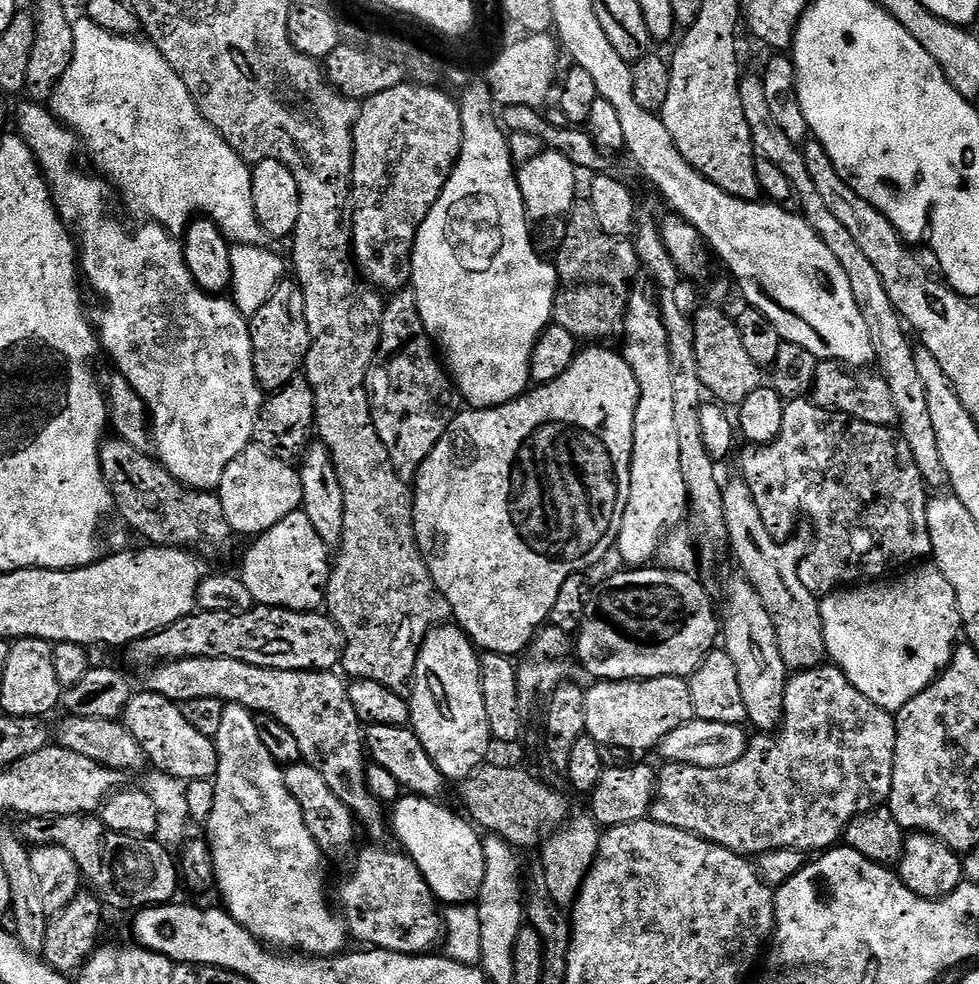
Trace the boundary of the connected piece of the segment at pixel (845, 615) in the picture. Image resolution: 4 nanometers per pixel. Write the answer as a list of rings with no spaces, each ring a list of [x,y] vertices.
[[[916,566],[897,580],[884,578],[879,582],[864,582],[829,593],[820,600],[822,626],[826,634],[828,660],[846,674],[848,681],[870,702],[890,713],[897,713],[910,698],[922,694],[943,672],[956,649],[962,632],[958,602],[950,582],[935,566]]]

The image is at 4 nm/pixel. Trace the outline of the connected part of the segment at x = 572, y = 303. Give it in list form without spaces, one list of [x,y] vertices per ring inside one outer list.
[[[580,202],[573,207],[566,217],[568,225],[564,228],[564,241],[556,252],[556,301],[552,307],[552,320],[562,330],[570,330],[580,342],[604,342],[607,336],[612,336],[624,327],[624,316],[628,313],[628,300],[634,291],[632,279],[638,273],[636,246],[631,239],[623,236],[611,236],[598,226],[598,218],[594,218],[594,210],[586,202]]]

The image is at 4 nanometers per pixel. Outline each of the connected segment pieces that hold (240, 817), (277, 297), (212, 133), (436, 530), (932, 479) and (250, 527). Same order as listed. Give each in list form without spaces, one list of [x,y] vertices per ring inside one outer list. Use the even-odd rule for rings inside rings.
[[[229,704],[222,714],[222,726],[218,729],[218,734],[214,738],[216,753],[218,754],[218,770],[215,774],[216,793],[214,794],[214,814],[206,822],[208,834],[206,841],[211,848],[213,858],[213,870],[215,872],[215,883],[224,891],[223,907],[234,919],[250,934],[254,934],[265,945],[271,946],[276,950],[291,950],[296,954],[306,956],[338,956],[349,947],[350,933],[346,927],[345,921],[338,915],[337,909],[328,905],[328,892],[324,889],[324,880],[320,877],[320,863],[325,862],[326,856],[321,851],[319,842],[314,835],[310,834],[309,827],[306,826],[306,819],[303,818],[302,806],[295,801],[293,794],[287,789],[284,781],[285,769],[276,762],[271,756],[266,746],[258,739],[258,726],[256,725],[256,716],[243,708],[241,704]]]
[[[284,278],[280,281],[266,304],[250,318],[250,327],[256,380],[265,393],[277,392],[279,388],[286,387],[294,377],[301,375],[304,360],[308,357],[308,347],[312,344],[312,335],[306,326],[306,298],[302,298],[302,290],[295,279]]]
[[[81,18],[78,22],[75,21],[72,24],[72,33],[74,34],[74,54],[72,55],[72,61],[66,70],[66,74],[62,74],[60,85],[52,93],[50,108],[61,124],[67,124],[76,133],[83,151],[85,148],[88,151],[89,158],[96,163],[97,169],[95,168],[95,171],[103,179],[109,181],[113,189],[119,190],[121,188],[124,191],[124,196],[128,199],[129,206],[138,215],[144,216],[140,218],[147,218],[153,224],[161,224],[170,233],[183,234],[187,232],[188,226],[192,223],[193,219],[201,216],[219,224],[220,231],[228,237],[233,245],[263,245],[266,240],[266,233],[260,224],[258,214],[254,210],[252,168],[247,160],[240,157],[225,142],[222,134],[218,134],[218,130],[214,130],[214,126],[210,126],[210,122],[206,122],[204,115],[196,109],[196,103],[190,94],[190,90],[186,90],[186,82],[182,82],[182,78],[178,78],[178,74],[172,69],[170,62],[166,62],[166,58],[157,50],[156,45],[144,38],[116,36],[114,33],[107,32],[105,29],[98,27],[92,20],[87,18]]]
[[[588,346],[585,347],[588,348],[585,352],[584,349],[577,351],[574,362],[570,362],[570,370],[566,370],[566,374],[561,374],[559,378],[554,378],[554,382],[550,382],[549,384],[533,387],[531,390],[525,392],[523,396],[519,396],[517,400],[511,400],[502,406],[494,406],[493,408],[469,407],[467,410],[457,411],[456,417],[448,423],[446,434],[442,434],[438,446],[434,446],[434,450],[430,450],[426,462],[422,462],[422,466],[416,472],[414,499],[412,501],[412,517],[414,518],[414,534],[420,547],[420,553],[424,555],[424,561],[430,570],[430,578],[434,578],[436,589],[444,595],[446,602],[450,602],[452,620],[472,639],[473,644],[476,645],[481,653],[493,652],[494,654],[502,654],[503,656],[516,658],[527,652],[537,632],[549,623],[552,611],[554,610],[554,602],[558,598],[558,590],[562,590],[562,582],[566,582],[566,578],[570,578],[570,574],[578,574],[579,572],[587,573],[589,571],[588,568],[594,567],[608,551],[611,553],[613,549],[615,549],[616,533],[622,530],[622,518],[626,514],[626,502],[630,498],[634,418],[638,410],[640,391],[638,390],[638,378],[634,378],[634,370],[630,370],[630,362],[626,362],[626,358],[619,351],[611,352],[610,349],[604,347],[608,346]]]
[[[741,75],[740,97],[742,98],[742,114],[746,114],[746,126],[750,126],[750,138],[752,145],[763,159],[774,162],[786,178],[790,178],[795,199],[800,200],[799,211],[804,221],[830,246],[834,258],[846,270],[846,278],[850,278],[850,294],[854,294],[854,302],[858,310],[862,310],[862,318],[866,318],[866,330],[870,330],[870,338],[876,355],[874,364],[879,375],[890,386],[890,398],[894,398],[898,431],[904,436],[914,459],[921,470],[922,478],[927,487],[932,490],[940,490],[948,484],[946,466],[942,466],[942,453],[938,450],[938,437],[934,434],[934,422],[930,418],[930,409],[926,403],[926,386],[922,382],[916,361],[916,348],[908,341],[909,329],[900,319],[894,302],[890,302],[890,294],[886,294],[886,282],[878,275],[878,270],[866,258],[866,253],[858,247],[858,242],[846,231],[846,226],[838,222],[838,217],[827,208],[826,202],[822,202],[818,190],[814,187],[814,181],[810,179],[810,169],[806,167],[801,145],[786,138],[786,133],[778,127],[778,121],[774,119],[766,99],[766,86],[759,75]]]
[[[249,446],[226,466],[226,474],[222,474],[222,482],[218,495],[222,502],[222,511],[226,513],[226,522],[230,522],[233,533],[240,532],[247,538],[261,536],[270,526],[278,526],[286,514],[301,511],[302,482],[300,473],[291,468],[287,459],[275,452],[268,452],[259,446]]]

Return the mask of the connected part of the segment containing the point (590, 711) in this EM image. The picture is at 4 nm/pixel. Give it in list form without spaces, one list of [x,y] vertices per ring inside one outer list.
[[[663,676],[649,680],[601,680],[586,691],[586,734],[605,750],[617,748],[633,752],[640,758],[643,752],[659,749],[662,738],[670,730],[678,730],[694,719],[694,701],[690,698],[688,680],[682,676]]]

